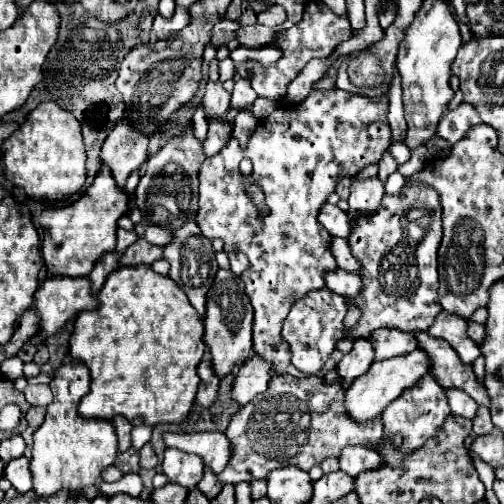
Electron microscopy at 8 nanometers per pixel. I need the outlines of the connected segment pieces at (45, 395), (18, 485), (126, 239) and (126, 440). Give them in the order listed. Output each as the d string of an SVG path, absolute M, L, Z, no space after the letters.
M28 385L24 389L24 397L30 405L38 405L38 407L48 407L54 399L48 385Z
M26 457L8 461L6 469L4 469L4 477L12 483L14 489L18 489L22 493L32 489L32 473L28 469L28 459Z
M119 228L117 231L116 251L120 253L124 252L137 239L138 236L133 230Z
M116 417L116 419L112 419L112 423L114 423L114 427L116 427L116 435L118 435L118 441L120 441L120 451L126 451L130 445L132 445L132 441L130 441L130 431L132 431L132 425L126 421L126 419L122 419L122 417Z

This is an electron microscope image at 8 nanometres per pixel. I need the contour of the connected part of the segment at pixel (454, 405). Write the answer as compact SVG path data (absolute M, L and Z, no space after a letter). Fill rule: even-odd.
M448 389L448 403L450 403L450 411L454 415L466 417L466 419L474 419L476 411L478 411L478 403L474 403L472 397L468 397L464 391L456 391L456 389Z

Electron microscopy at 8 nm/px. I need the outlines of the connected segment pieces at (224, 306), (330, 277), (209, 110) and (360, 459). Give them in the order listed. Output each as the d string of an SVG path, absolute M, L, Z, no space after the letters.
M220 269L208 291L206 315L204 315L204 343L208 345L214 373L224 377L232 371L232 365L244 363L252 353L252 319L254 311L244 295L244 283L232 271Z
M336 269L334 273L326 273L326 285L338 295L358 295L362 291L362 279L356 273L346 273L342 269Z
M208 81L206 93L204 93L204 99L202 99L202 107L206 111L206 117L226 115L228 107L230 107L230 93L222 87L220 81L216 81L216 83Z
M346 447L340 455L340 469L352 477L356 477L362 471L380 469L384 465L382 457L376 449L366 447Z

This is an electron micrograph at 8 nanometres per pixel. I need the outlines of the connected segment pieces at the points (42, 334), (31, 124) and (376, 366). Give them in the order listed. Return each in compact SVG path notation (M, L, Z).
M50 277L44 281L44 285L36 291L36 299L34 299L34 305L32 309L36 311L36 317L38 317L38 333L32 335L32 339L28 339L28 343L24 343L24 347L20 349L18 357L24 361L24 363L30 363L32 357L36 355L38 351L38 345L46 343L46 339L54 337L60 327L70 321L76 313L80 311L92 311L96 309L96 297L90 293L90 283L86 277Z
M48 101L32 109L26 121L2 145L4 177L16 187L22 187L32 199L54 195L72 195L82 189L86 179L86 153L80 123L70 111Z
M416 349L408 355L398 355L398 357L392 357L392 359L374 361L370 371L360 375L358 379L354 379L352 385L346 389L344 407L346 407L348 417L356 423L366 423L366 421L376 419L404 389L412 387L420 379L420 375L426 375L428 371L430 371L428 357L420 349Z

